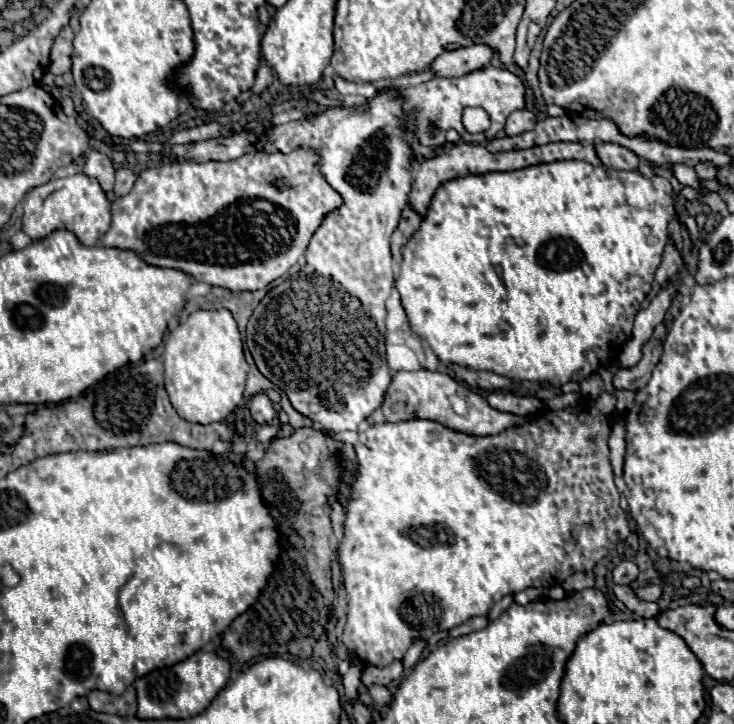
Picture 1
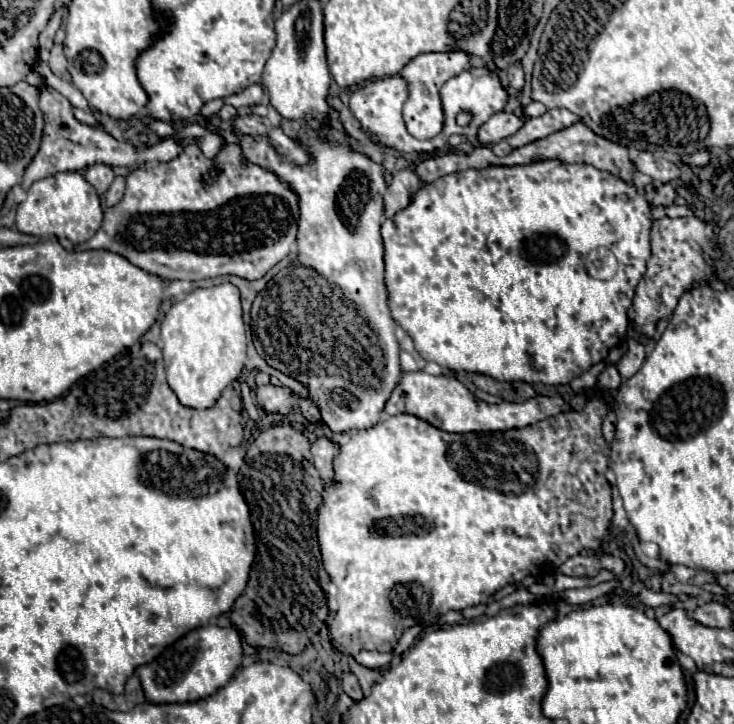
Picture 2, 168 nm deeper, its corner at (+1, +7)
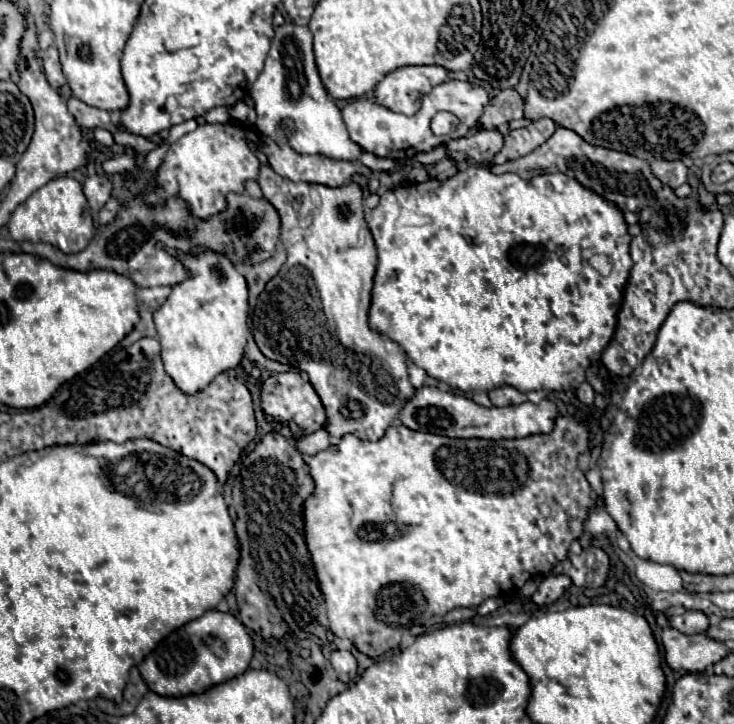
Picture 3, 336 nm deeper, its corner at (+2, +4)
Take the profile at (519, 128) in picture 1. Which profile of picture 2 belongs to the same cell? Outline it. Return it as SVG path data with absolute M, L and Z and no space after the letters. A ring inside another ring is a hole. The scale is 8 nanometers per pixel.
M500 111L494 117L490 117L490 121L486 121L486 125L482 125L482 129L478 129L478 139L484 145L492 145L494 141L514 135L522 125L524 125L522 117Z

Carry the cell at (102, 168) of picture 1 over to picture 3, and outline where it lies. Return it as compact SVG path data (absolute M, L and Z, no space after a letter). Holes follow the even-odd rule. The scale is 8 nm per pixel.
M89 176L83 184L83 194L91 206L91 212L99 212L111 198L111 182L105 176Z

